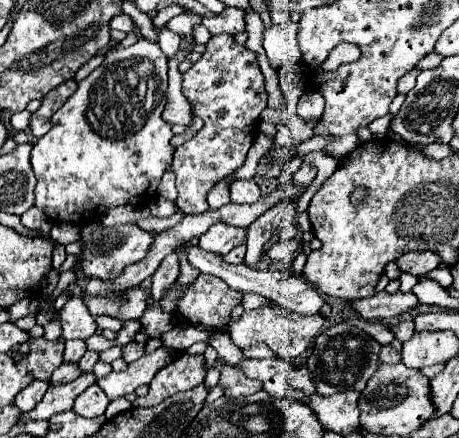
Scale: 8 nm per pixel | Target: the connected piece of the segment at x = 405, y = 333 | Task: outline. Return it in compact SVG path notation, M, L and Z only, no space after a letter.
M400 321L396 325L388 325L390 331L404 343L406 339L410 339L410 335L414 335L414 323L412 321Z

